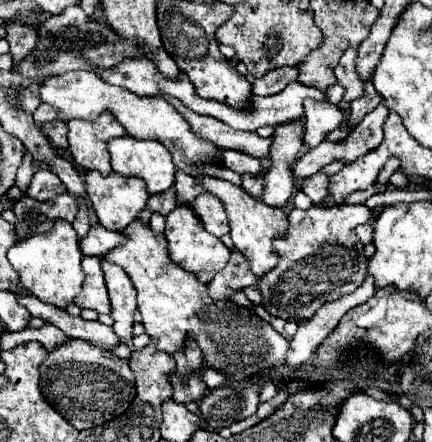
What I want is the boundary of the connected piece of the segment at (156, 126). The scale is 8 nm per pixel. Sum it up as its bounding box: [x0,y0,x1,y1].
[40,70,220,176]

